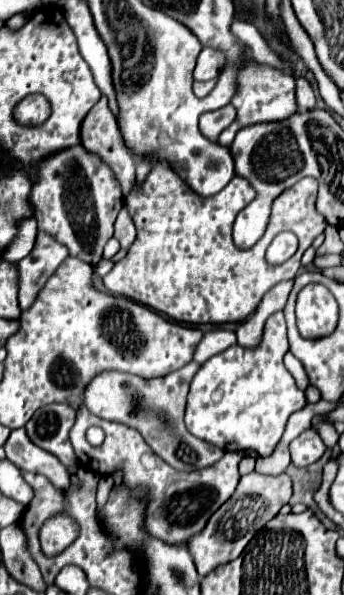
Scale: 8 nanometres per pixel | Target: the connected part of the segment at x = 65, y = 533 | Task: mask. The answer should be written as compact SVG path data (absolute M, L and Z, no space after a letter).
M49 519L41 529L41 545L49 555L63 551L73 543L73 537L77 537L77 525L69 519Z

